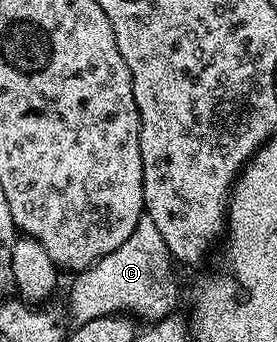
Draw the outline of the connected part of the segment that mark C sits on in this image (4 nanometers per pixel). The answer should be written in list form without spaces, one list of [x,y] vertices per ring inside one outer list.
[[[146,213],[141,215],[134,233],[118,249],[73,278],[68,295],[69,322],[80,326],[98,317],[121,313],[140,317],[151,324],[169,318],[180,301],[180,285],[172,267],[174,260],[154,221]]]

